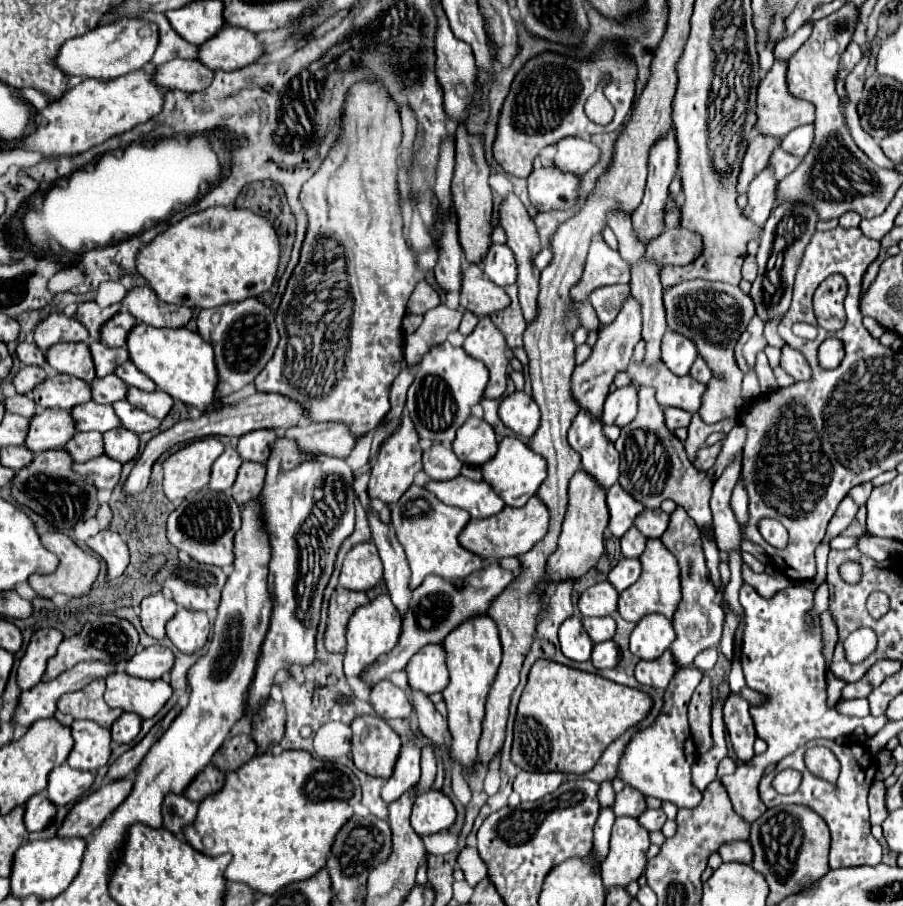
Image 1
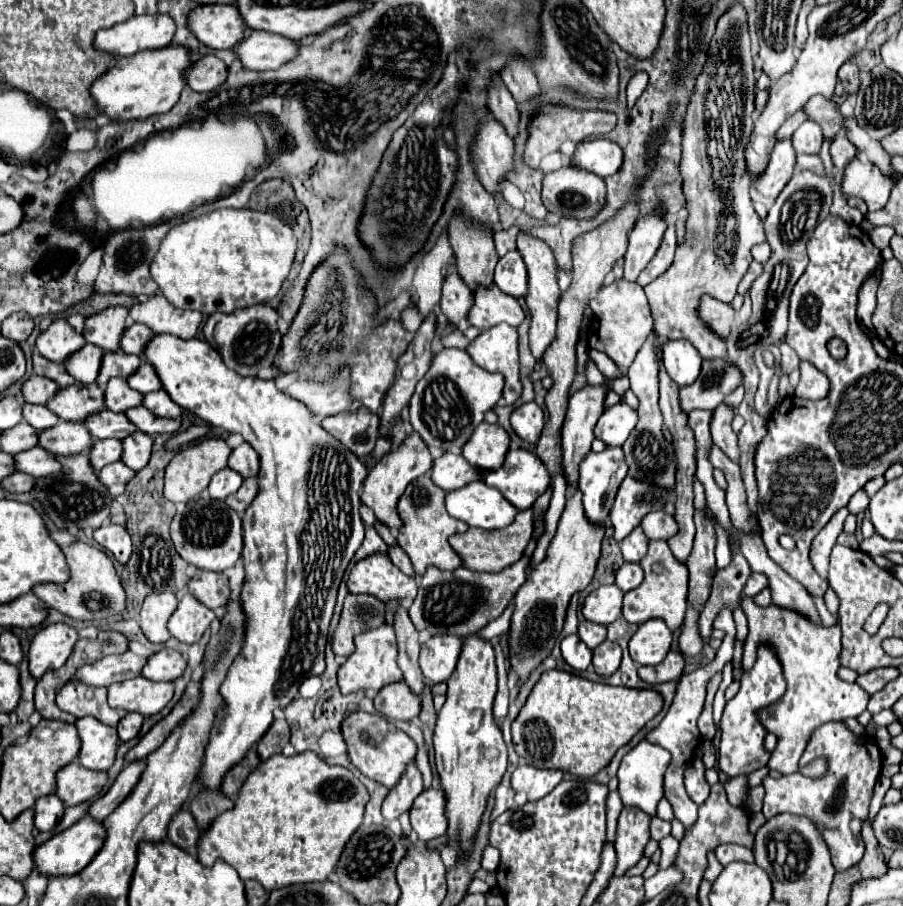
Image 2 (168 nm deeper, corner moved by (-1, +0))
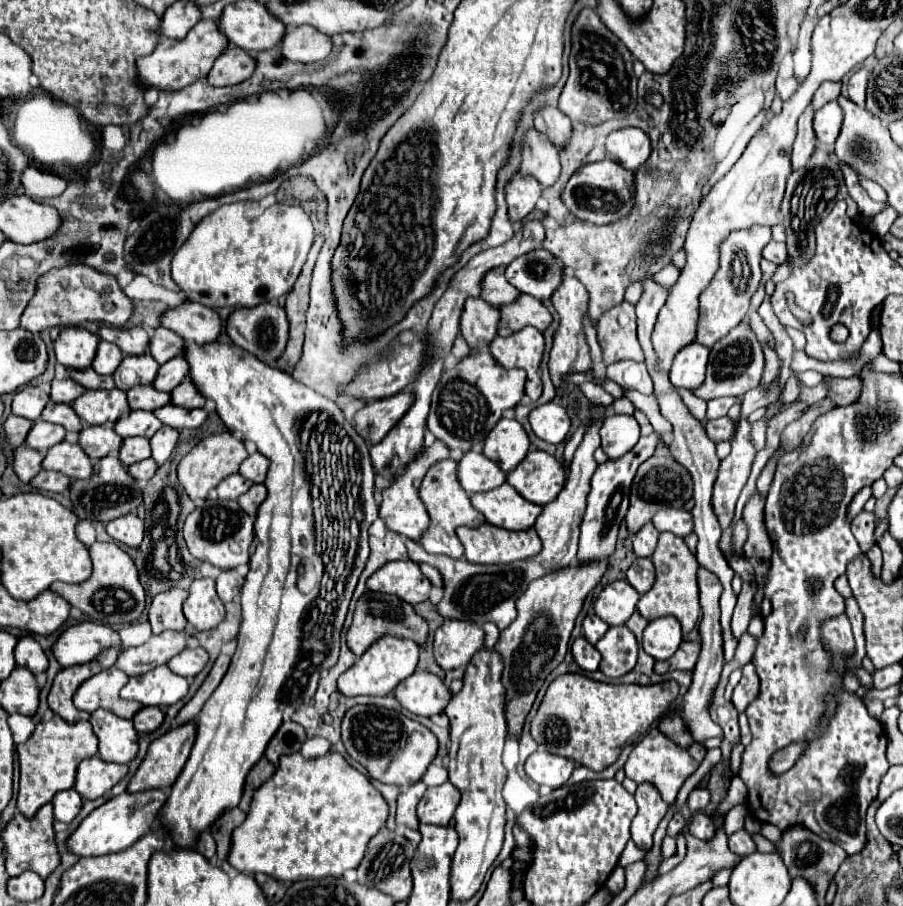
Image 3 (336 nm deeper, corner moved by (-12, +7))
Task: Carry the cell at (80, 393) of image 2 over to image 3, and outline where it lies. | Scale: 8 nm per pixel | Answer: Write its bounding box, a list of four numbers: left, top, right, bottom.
[74,389,132,425]

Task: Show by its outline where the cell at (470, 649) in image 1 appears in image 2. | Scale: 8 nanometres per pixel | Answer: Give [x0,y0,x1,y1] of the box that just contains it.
[435,634,507,850]

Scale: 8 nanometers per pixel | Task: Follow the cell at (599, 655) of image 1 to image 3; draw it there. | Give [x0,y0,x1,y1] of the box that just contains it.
[594,625,638,677]

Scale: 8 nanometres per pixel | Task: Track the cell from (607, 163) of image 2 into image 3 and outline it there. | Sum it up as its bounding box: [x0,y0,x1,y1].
[606,127,652,169]

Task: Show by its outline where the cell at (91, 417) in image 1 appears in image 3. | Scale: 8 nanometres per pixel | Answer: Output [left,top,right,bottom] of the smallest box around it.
[114,411,162,439]

